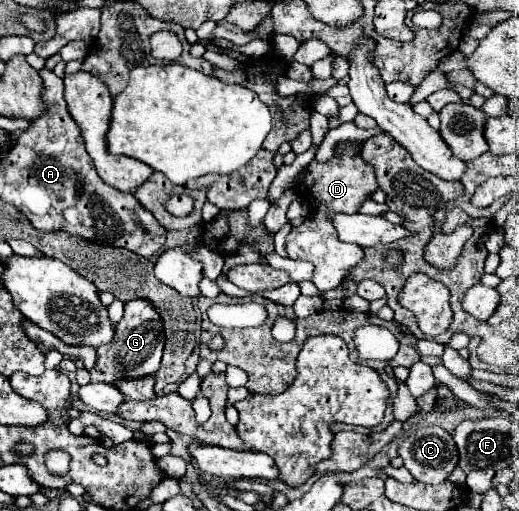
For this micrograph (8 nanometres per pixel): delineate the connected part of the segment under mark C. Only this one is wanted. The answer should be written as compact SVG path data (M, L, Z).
M419 426L413 434L405 436L405 440L399 444L397 454L403 458L405 468L411 472L411 476L417 482L423 484L441 484L447 480L447 476L453 472L457 466L457 446L453 442L453 436L445 432L439 426Z

